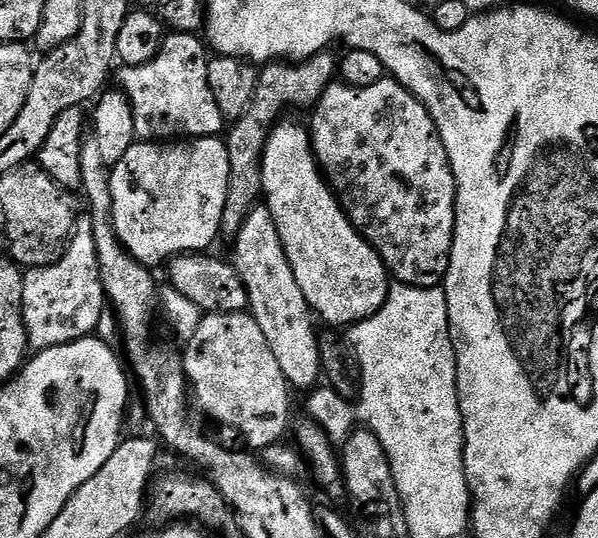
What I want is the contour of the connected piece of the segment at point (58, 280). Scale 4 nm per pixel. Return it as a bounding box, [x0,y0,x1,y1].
[22,219,106,353]

